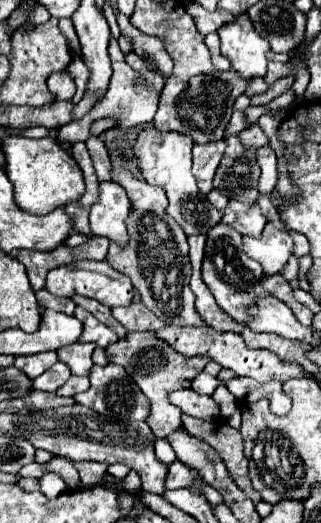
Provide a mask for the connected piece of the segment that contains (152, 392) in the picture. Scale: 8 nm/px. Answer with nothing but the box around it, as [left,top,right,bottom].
[105,331,209,439]

